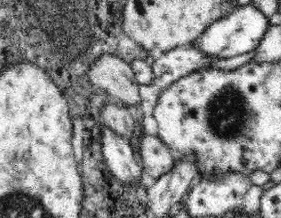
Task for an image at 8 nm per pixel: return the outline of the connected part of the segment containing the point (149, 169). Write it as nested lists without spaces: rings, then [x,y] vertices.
[[[141,134],[141,160],[143,160],[141,182],[145,184],[147,190],[155,186],[155,182],[163,174],[169,174],[175,168],[167,144],[159,136],[151,136],[151,134]]]

